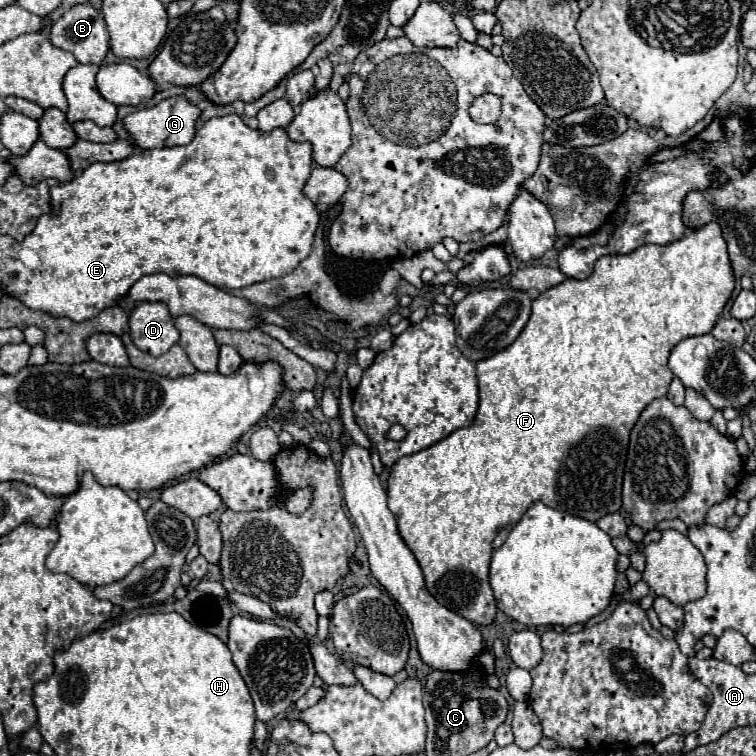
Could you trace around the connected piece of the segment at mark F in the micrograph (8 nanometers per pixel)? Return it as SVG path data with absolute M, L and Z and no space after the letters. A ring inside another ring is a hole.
M708 223L700 229L690 231L684 239L674 241L666 247L642 245L628 255L604 255L596 261L594 273L588 279L584 279L584 281L566 279L564 283L540 293L532 301L532 313L530 313L530 319L528 319L526 327L522 329L520 337L504 351L476 361L480 405L478 405L478 411L476 411L472 425L450 433L446 439L434 443L428 449L422 449L414 455L400 457L388 475L388 509L396 517L400 537L404 539L404 543L408 545L408 549L414 553L416 561L420 563L420 569L422 569L424 581L426 581L426 589L432 593L432 597L436 597L438 603L442 603L450 611L466 617L468 621L472 621L476 625L494 623L496 601L492 597L492 589L488 583L488 565L490 565L490 557L492 557L492 541L502 527L514 525L528 511L528 507L532 503L542 501L548 507L554 507L558 511L564 511L564 513L570 513L570 515L576 515L576 517L582 517L588 521L598 521L600 517L604 517L608 513L620 511L620 491L622 491L622 475L624 475L624 461L626 461L626 451L628 451L630 429L634 427L638 415L642 413L642 409L650 401L666 395L668 385L674 377L666 365L670 349L686 337L710 333L710 329L714 327L726 301L730 299L732 289L734 289L734 275L732 275L730 259L726 253L726 241L722 237L718 223Z

